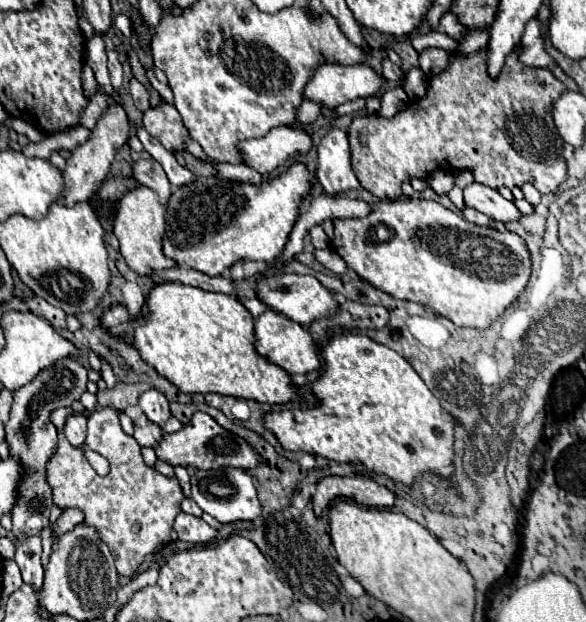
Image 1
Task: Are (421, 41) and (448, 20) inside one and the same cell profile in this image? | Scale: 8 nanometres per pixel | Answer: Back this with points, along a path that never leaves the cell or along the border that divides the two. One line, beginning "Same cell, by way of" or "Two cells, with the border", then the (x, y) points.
Two cells, with the border (437, 30), (440, 33), (445, 33), (446, 35), (449, 35), (452, 39), (455, 39), (458, 42)

